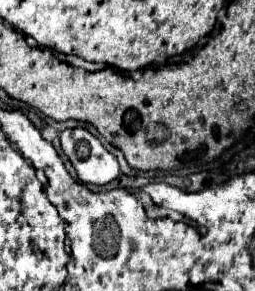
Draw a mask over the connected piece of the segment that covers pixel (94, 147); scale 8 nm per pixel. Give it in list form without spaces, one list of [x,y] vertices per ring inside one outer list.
[[[85,128],[65,130],[61,134],[61,148],[85,184],[109,184],[121,174],[117,158]]]

